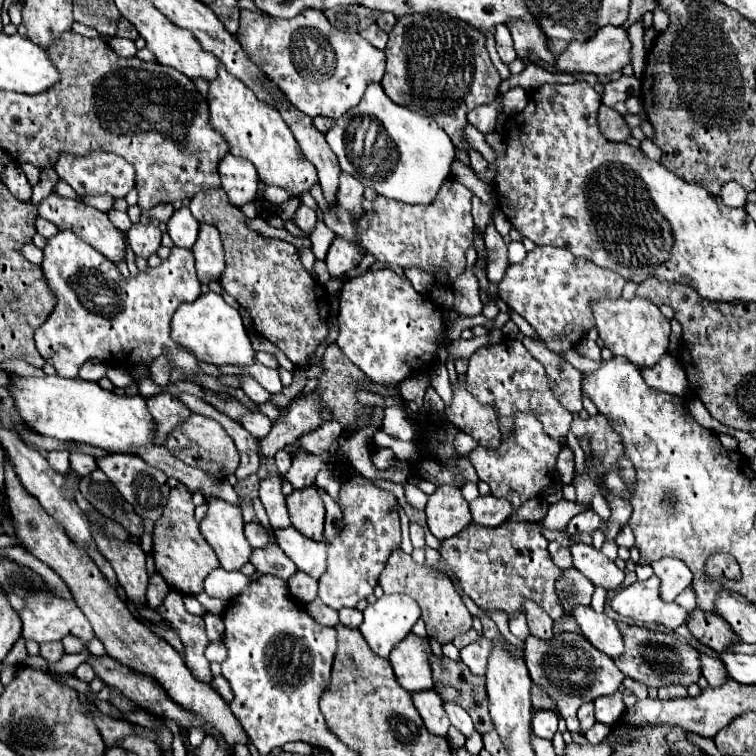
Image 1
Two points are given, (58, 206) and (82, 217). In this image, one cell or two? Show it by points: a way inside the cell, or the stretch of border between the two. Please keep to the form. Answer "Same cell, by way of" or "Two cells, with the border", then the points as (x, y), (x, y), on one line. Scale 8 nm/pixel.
Same cell, by way of (70, 213)

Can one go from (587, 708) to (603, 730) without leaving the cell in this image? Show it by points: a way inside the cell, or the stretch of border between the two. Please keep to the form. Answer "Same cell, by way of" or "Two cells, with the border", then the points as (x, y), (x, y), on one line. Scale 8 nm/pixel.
Two cells, with the border (584, 734), (586, 733), (586, 731), (589, 731), (594, 726), (594, 723), (597, 722)

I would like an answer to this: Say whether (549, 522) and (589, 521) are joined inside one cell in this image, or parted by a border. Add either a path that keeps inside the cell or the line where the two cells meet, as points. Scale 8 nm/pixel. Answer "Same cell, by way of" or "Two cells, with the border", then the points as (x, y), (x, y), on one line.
Two cells, with the border (564, 530), (572, 517), (575, 517), (582, 511), (586, 511), (586, 509), (591, 509)

